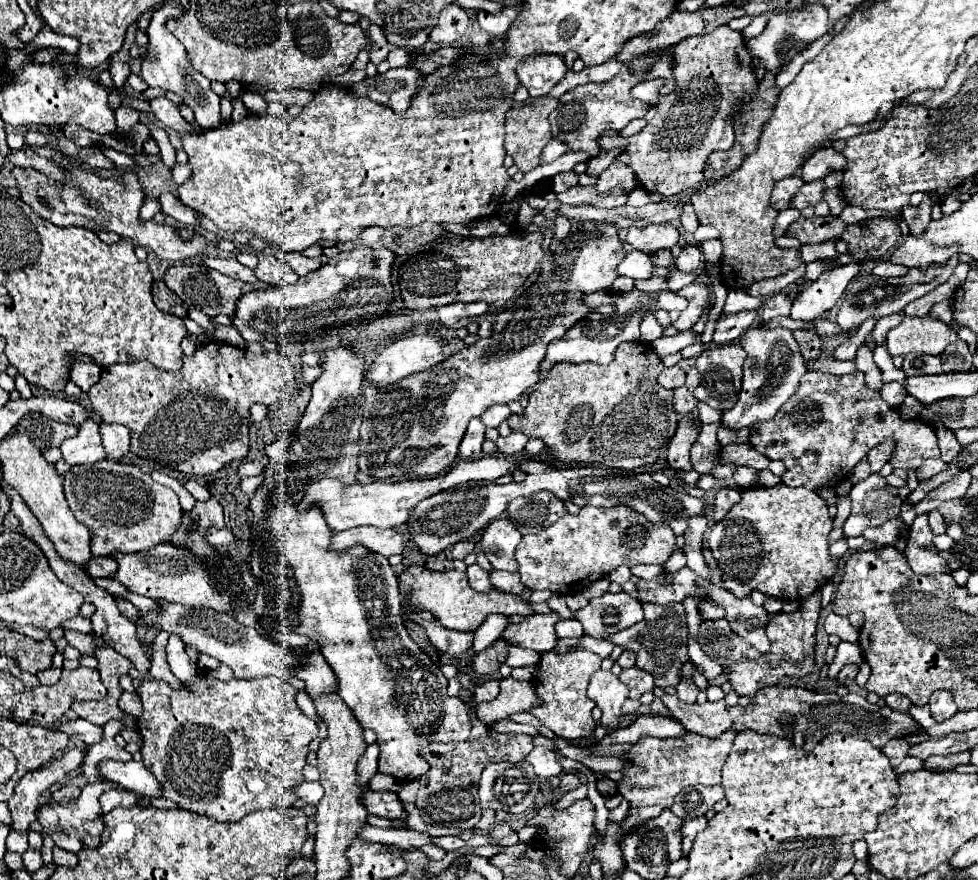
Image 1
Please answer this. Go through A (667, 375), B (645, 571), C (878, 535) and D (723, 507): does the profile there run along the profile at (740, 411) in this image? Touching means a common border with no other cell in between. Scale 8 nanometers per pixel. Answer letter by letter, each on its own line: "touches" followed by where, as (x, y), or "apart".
A: apart
B: apart
C: apart
D: apart

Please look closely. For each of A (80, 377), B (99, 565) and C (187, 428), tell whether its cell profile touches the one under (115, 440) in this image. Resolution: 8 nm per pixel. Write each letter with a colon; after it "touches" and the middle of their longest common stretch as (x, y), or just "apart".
A: apart
B: apart
C: touches (123, 425)

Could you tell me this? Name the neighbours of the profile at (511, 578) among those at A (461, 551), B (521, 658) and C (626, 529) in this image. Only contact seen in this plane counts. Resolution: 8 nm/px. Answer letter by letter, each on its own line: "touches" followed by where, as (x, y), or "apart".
A: apart
B: apart
C: touches (523, 583)

